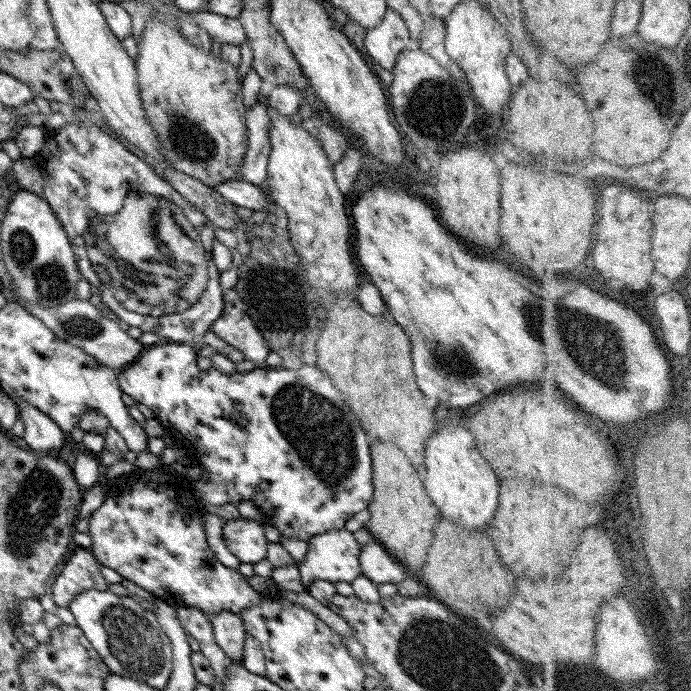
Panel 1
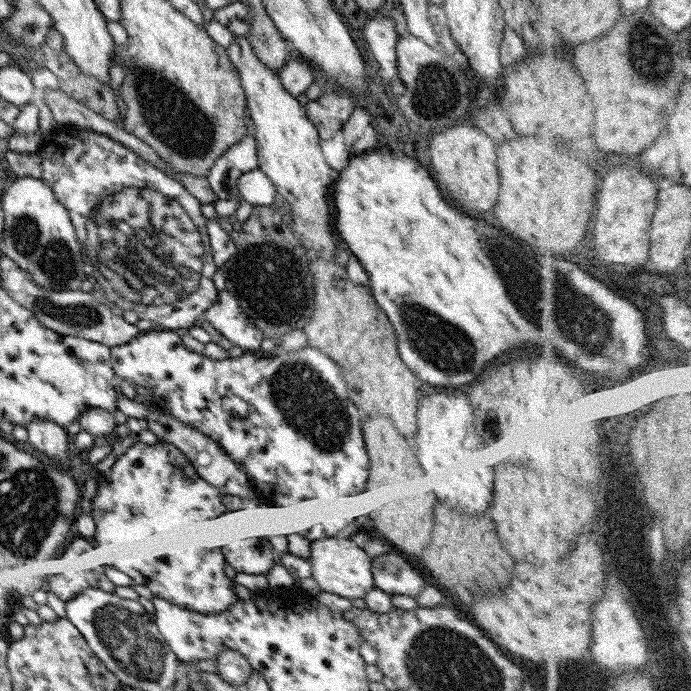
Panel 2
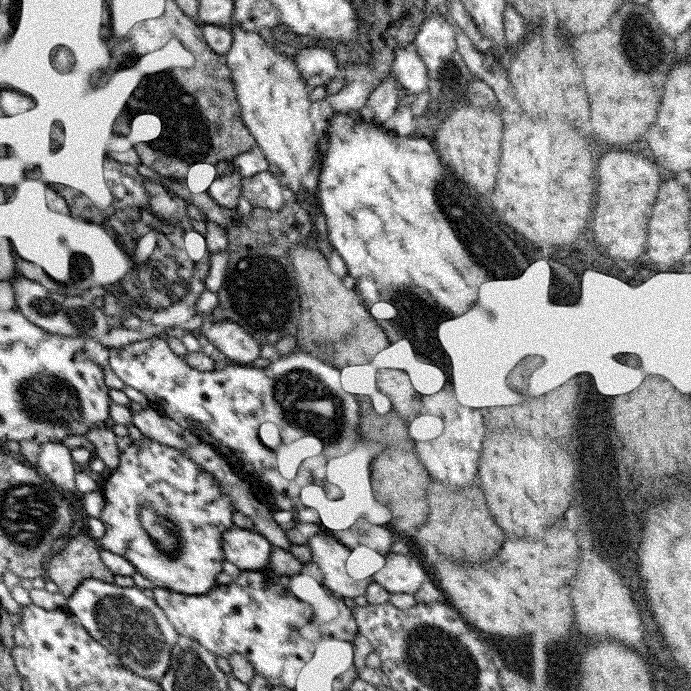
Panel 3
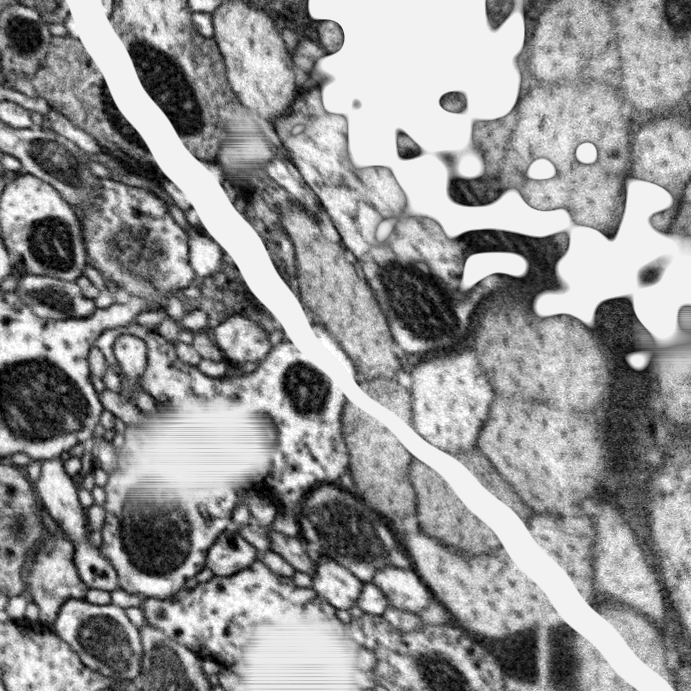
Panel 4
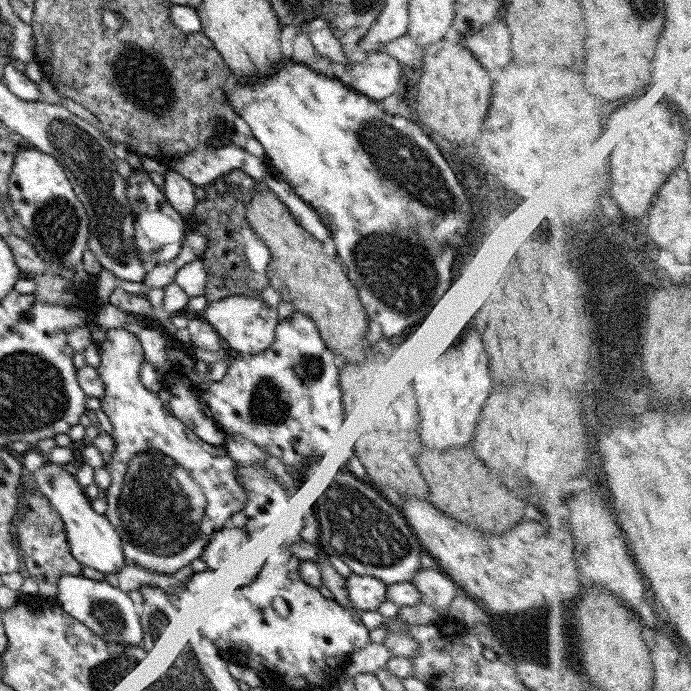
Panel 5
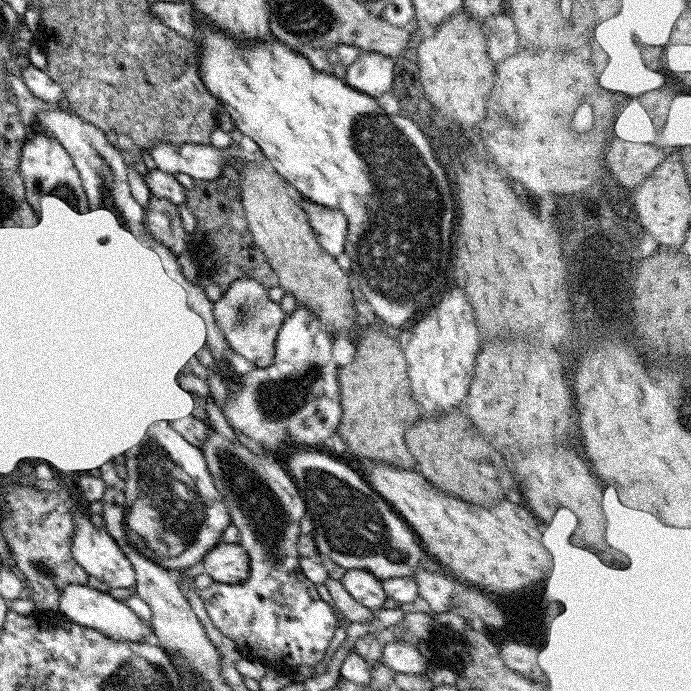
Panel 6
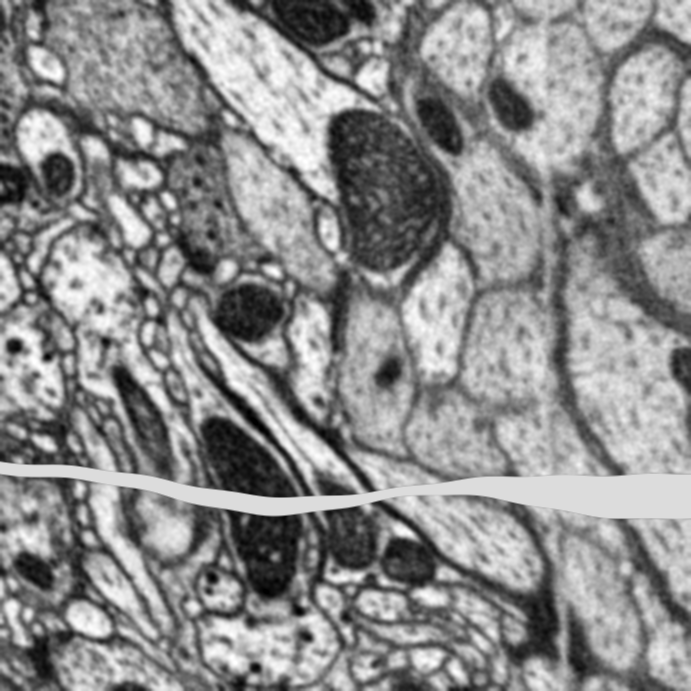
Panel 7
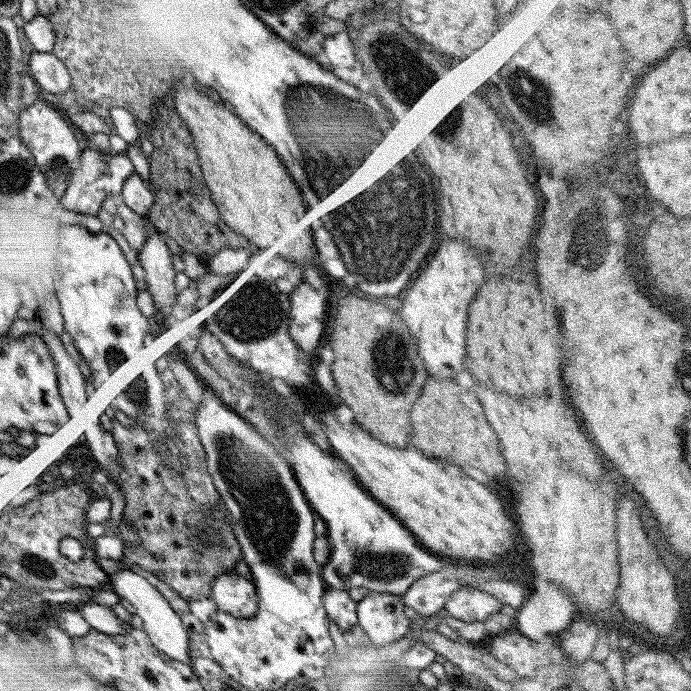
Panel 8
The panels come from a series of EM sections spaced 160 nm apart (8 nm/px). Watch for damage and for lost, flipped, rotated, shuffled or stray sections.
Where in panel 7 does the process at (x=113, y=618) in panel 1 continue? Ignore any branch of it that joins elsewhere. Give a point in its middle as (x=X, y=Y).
(x=85, y=618)

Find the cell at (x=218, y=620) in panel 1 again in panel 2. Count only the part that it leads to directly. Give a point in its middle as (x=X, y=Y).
(x=234, y=669)

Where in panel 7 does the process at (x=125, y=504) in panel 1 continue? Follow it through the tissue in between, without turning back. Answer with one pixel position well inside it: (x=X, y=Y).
(x=90, y=286)

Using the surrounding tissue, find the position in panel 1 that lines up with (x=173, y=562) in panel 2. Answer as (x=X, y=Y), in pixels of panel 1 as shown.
(x=170, y=553)

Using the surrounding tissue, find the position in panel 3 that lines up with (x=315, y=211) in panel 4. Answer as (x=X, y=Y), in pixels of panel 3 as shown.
(x=303, y=221)

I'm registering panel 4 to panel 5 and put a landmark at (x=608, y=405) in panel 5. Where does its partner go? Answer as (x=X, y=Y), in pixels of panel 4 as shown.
(x=623, y=397)

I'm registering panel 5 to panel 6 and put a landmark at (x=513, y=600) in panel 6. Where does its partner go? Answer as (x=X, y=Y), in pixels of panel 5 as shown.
(x=520, y=610)

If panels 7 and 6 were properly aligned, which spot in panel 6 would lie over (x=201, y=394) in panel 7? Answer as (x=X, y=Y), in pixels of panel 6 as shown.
(x=198, y=403)

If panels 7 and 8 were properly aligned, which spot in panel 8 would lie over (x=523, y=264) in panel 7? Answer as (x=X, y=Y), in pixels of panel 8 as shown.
(x=524, y=284)

